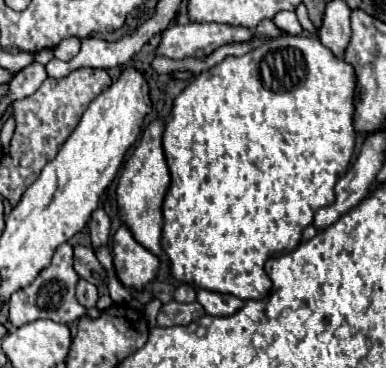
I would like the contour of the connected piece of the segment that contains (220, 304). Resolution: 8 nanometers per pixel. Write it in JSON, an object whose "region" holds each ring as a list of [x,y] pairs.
{"region":[[[206,289],[198,291],[198,303],[204,307],[208,315],[218,315],[218,317],[234,315],[244,305],[244,301],[236,295],[216,293],[216,291],[206,291]]]}

